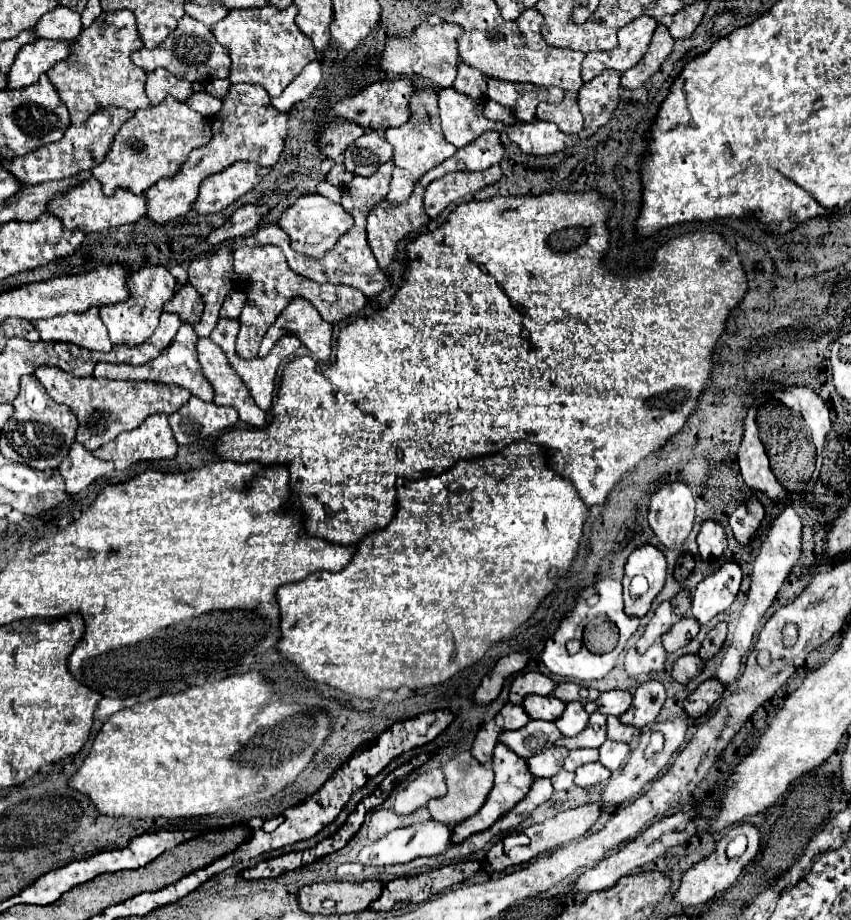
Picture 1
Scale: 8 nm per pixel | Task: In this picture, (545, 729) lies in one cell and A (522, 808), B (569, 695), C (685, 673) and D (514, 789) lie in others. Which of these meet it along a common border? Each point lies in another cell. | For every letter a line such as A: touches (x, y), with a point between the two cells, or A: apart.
A: apart
B: apart
C: apart
D: touches (512, 750)

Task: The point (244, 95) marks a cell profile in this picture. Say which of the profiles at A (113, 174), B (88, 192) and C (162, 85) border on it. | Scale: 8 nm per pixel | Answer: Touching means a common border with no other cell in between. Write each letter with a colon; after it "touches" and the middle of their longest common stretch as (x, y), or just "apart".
A: touches (187, 158)
B: touches (146, 203)
C: apart

